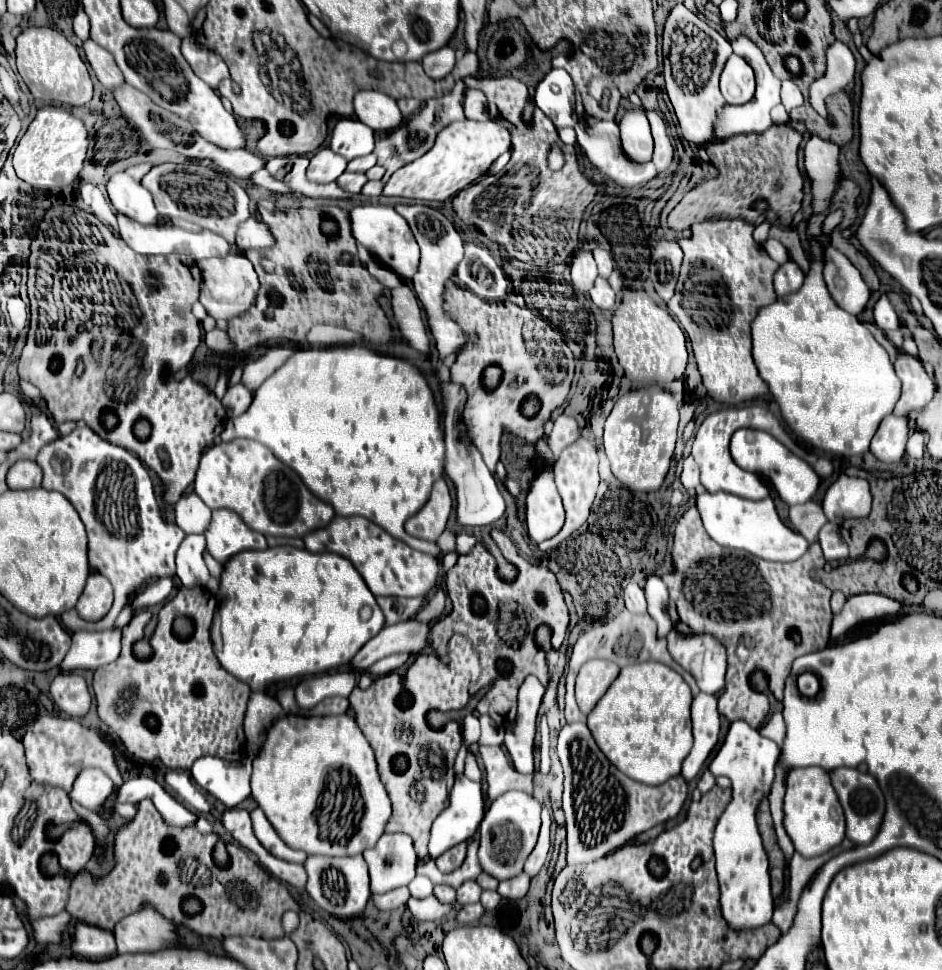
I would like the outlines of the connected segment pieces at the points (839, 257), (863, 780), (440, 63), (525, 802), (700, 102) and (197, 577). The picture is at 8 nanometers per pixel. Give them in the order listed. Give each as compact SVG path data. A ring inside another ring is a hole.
M826 247L824 251L824 281L838 307L852 315L864 311L870 299L870 289L860 277L860 271L856 269L854 273L850 261L834 247Z
M834 769L830 773L834 791L840 799L840 805L844 809L844 817L846 817L846 837L854 843L854 845L868 845L874 835L878 833L878 827L882 823L882 815L884 815L884 795L876 783L876 779L870 773L860 773L858 769Z
M442 47L438 51L432 51L432 53L428 53L422 59L424 73L430 79L442 79L442 77L446 77L454 69L454 63L456 63L456 57L454 57L454 49L452 47Z
M510 791L490 803L482 823L480 823L480 865L486 873L496 879L508 879L522 871L526 857L534 849L540 827L540 803L522 791Z
M674 7L666 19L666 25L664 25L664 33L662 33L662 49L664 49L664 79L666 79L666 93L670 97L670 103L674 107L674 113L678 117L678 123L680 123L680 129L682 129L682 135L688 143L692 145L706 145L706 143L712 143L712 141L718 141L714 139L714 121L716 121L716 111L720 107L726 105L726 99L722 97L720 89L718 89L718 77L722 73L722 65L726 63L726 59L732 55L732 47L730 47L730 41L724 39L720 33L714 31L714 35L710 35L714 39L714 63L712 63L712 73L710 73L710 79L702 85L702 87L696 87L694 93L686 93L682 91L676 81L672 79L672 73L670 73L670 61L668 61L668 53L670 53L670 47L672 47L672 33L678 31L678 27L688 27L688 23L678 23L682 21L680 15L676 13L678 7Z
M186 535L180 549L176 551L176 575L184 587L206 585L210 571L202 559L206 549L204 535Z

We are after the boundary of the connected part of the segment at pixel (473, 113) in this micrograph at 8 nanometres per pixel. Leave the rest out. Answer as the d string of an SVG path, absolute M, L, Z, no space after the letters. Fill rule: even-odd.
M468 89L468 91L466 91L464 111L466 111L466 117L468 117L468 119L474 119L474 121L488 121L488 119L490 119L486 97L484 97L484 93L478 91L478 89Z

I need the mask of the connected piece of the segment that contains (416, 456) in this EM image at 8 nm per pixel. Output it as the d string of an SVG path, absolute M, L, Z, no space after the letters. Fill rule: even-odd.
M340 345L340 347L314 347L314 349L300 349L296 351L272 377L268 377L260 389L254 393L254 401L246 413L240 417L232 419L232 433L228 433L228 441L234 437L244 437L244 439L254 439L262 445L266 445L282 463L286 463L290 469L294 469L300 479L306 483L306 487L322 501L330 503L336 511L336 515L360 515L366 517L374 523L378 523L384 531L394 535L396 539L406 541L408 545L414 541L410 535L404 531L404 521L412 517L430 497L434 481L444 477L444 431L440 427L440 411L436 407L436 399L432 389L428 387L426 379L420 375L420 371L410 365L404 359L396 357L386 357L378 355L368 347L362 345Z

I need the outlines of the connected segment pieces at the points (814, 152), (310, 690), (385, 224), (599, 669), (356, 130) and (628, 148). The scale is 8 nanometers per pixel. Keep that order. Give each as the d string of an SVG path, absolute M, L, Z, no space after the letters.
M812 135L804 147L804 165L812 179L812 213L822 213L830 203L830 195L838 187L838 151L838 145L828 143L818 135Z
M356 669L310 677L296 687L296 703L302 711L310 711L326 697L334 697L334 695L348 697L354 687L356 687Z
M360 205L350 211L352 217L352 235L358 243L362 243L374 257L378 257L386 267L390 267L404 281L410 281L414 271L418 269L420 249L408 227L408 221L396 213L390 205Z
M590 659L582 665L576 677L576 701L582 713L590 713L604 691L618 677L620 667L606 659Z
M340 119L332 131L330 149L348 161L368 155L374 149L374 131L358 119Z
M626 111L620 119L620 137L626 155L636 161L644 163L652 159L652 135L650 123L644 111Z

